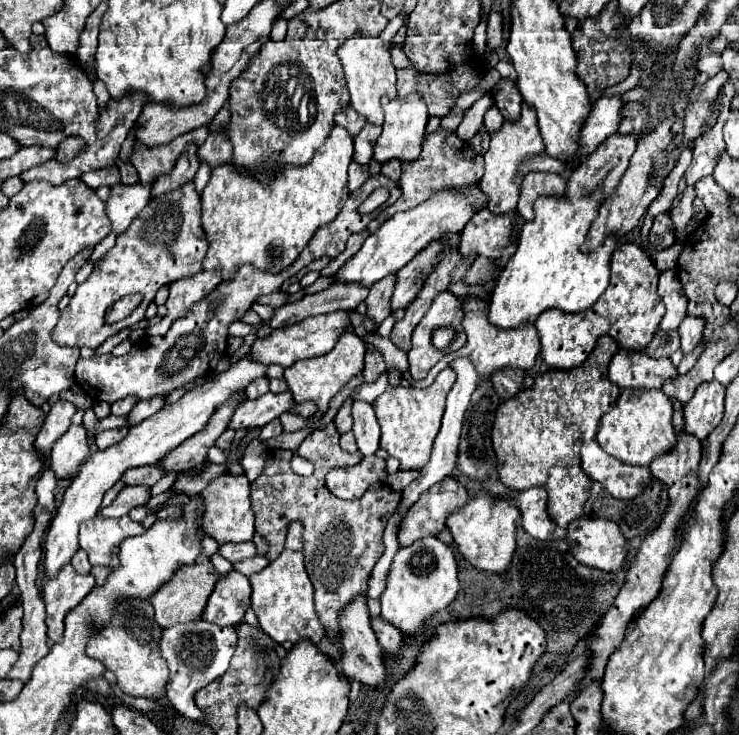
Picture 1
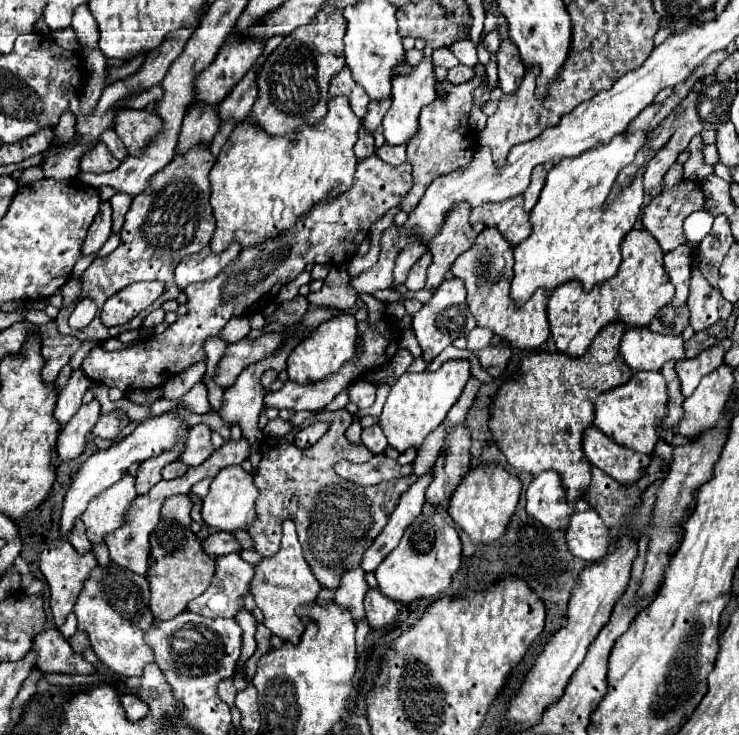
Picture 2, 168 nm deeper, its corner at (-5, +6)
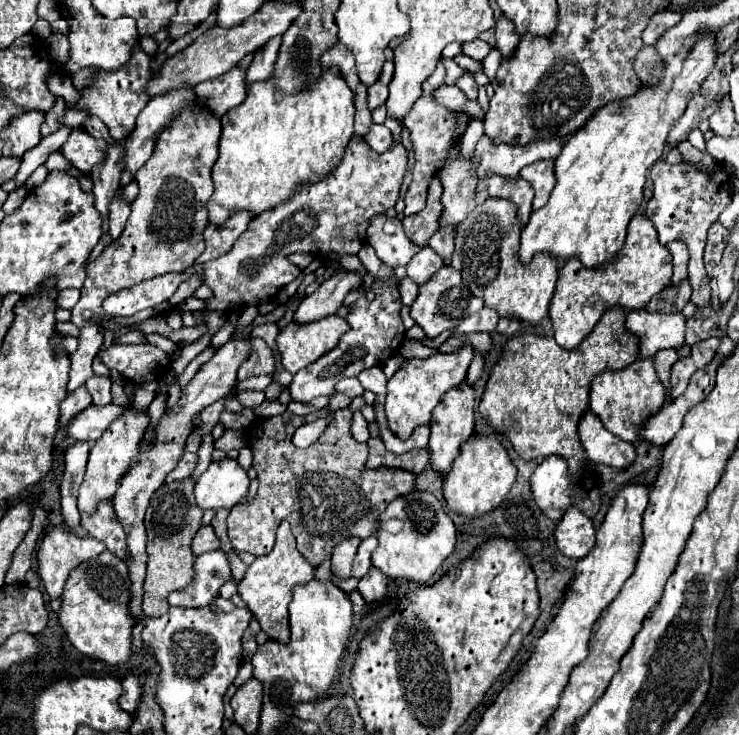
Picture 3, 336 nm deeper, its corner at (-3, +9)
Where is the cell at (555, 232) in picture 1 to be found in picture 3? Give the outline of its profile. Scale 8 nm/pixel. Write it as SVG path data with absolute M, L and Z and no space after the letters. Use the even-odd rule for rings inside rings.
M704 34L704 38L696 38L696 42L688 46L688 50L682 50L682 54L678 54L676 58L672 58L672 62L668 62L668 66L664 66L660 84L646 84L648 90L640 90L640 94L636 96L610 102L608 106L598 110L578 132L574 132L572 138L568 138L562 154L554 160L556 184L550 192L548 202L546 206L530 214L530 222L520 234L518 258L522 264L530 264L532 258L540 252L548 252L558 260L568 260L574 256L586 268L602 266L616 256L616 252L624 246L628 222L632 220L642 202L642 188L648 168L656 160L660 160L670 128L684 114L686 104L700 90L700 84L714 68L714 38L714 34Z

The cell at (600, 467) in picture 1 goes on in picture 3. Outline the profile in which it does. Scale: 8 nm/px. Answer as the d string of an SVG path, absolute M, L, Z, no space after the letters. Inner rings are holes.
M586 410L586 414L580 418L578 436L592 462L600 462L616 470L626 470L636 460L634 446L604 430L600 418L596 418L596 414L590 410Z

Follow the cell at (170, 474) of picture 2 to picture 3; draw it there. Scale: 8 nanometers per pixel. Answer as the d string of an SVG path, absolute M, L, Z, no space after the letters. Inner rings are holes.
M184 454L184 456L178 460L176 468L166 476L166 482L174 482L174 480L188 478L188 476L192 474L194 466L196 466L196 460L198 460L198 456L196 456L196 454Z

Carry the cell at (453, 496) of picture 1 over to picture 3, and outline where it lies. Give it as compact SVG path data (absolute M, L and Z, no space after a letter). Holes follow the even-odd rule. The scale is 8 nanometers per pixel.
M466 382L464 386L452 390L452 394L444 394L444 402L440 402L440 406L432 412L430 430L432 430L428 444L430 466L434 472L446 474L454 464L454 460L458 458L462 444L474 434L474 390L466 386Z

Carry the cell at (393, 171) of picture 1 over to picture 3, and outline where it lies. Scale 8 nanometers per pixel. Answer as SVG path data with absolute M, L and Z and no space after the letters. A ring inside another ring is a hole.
M372 124L372 132L368 132L366 142L370 144L370 148L372 148L372 150L376 150L376 152L380 152L380 154L382 154L382 152L390 150L390 146L392 146L394 138L392 138L392 132L390 132L386 126Z

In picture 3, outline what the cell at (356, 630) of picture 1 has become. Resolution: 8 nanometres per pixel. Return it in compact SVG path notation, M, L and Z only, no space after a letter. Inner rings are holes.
M348 538L340 542L332 554L332 572L340 580L352 578L352 566L354 566L354 556L360 540L358 538Z

